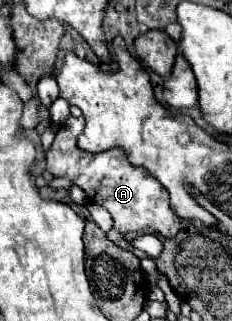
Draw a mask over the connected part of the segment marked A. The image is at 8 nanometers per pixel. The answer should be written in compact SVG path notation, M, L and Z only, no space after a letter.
M68 118L56 132L56 140L46 152L46 162L48 162L46 170L52 176L70 178L72 184L80 186L92 202L104 206L112 214L114 230L118 232L156 232L166 238L178 234L180 218L170 208L166 188L154 176L150 176L150 172L144 172L144 168L130 164L122 148L110 148L98 154L80 150L74 144L74 118Z

